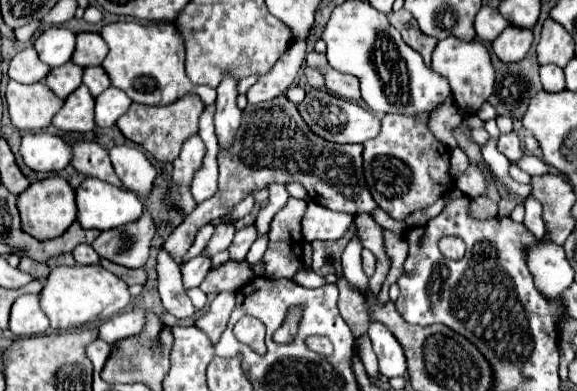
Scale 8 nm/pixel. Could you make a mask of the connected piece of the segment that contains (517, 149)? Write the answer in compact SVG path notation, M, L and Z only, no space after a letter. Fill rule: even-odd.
M509 133L509 135L501 135L497 143L497 149L509 159L509 161L519 161L525 153L521 149L521 143L519 143L519 137L515 133Z

